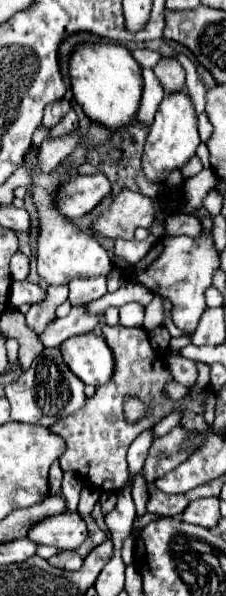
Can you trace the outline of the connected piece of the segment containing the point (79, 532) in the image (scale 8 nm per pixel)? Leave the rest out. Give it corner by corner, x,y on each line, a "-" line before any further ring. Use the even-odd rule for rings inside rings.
77,512
47,516
29,530
29,540
35,544
55,546
59,550
75,550
87,538
87,526

